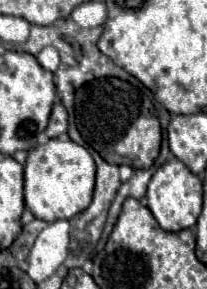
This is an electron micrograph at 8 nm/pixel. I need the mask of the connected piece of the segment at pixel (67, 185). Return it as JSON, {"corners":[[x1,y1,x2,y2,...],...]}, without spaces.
{"corners":[[51,138,29,150,25,162,25,206,35,218,55,222,69,220,83,212,93,198,95,162,87,149,69,138]]}

